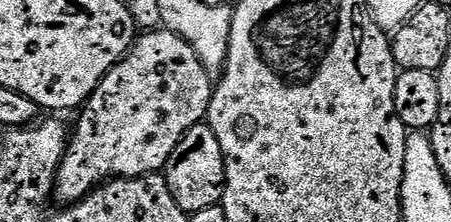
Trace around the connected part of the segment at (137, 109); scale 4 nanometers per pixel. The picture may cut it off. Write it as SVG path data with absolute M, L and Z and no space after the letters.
M165 27L157 28L135 40L129 54L111 67L98 89L81 106L77 114L78 126L75 129L73 126L66 154L54 179L53 196L66 201L62 203L83 201L99 185L120 177L147 177L149 173L162 173L183 135L194 125L206 121L212 92L211 74L207 73L196 51L188 47L183 37Z

